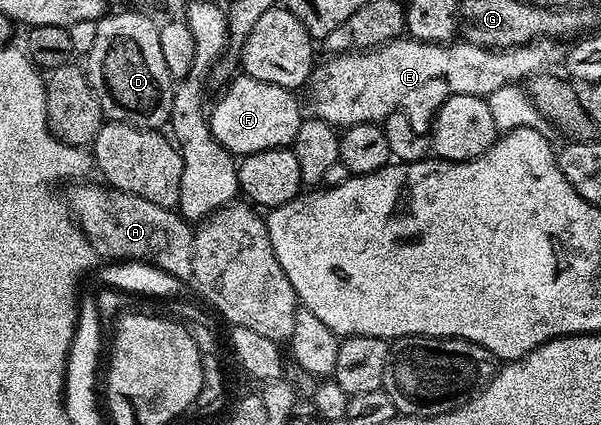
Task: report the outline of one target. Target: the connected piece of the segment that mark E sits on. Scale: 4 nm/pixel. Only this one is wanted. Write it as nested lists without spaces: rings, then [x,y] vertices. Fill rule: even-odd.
[[[403,35],[375,49],[363,49],[327,56],[327,61],[319,60],[315,64],[308,82],[310,89],[310,105],[313,116],[328,122],[335,127],[359,125],[369,121],[381,123],[388,115],[403,113],[412,124],[426,127],[438,114],[438,108],[452,95],[477,95],[486,97],[496,87],[525,82],[527,79],[543,72],[550,53],[545,44],[531,43],[517,45],[511,49],[485,49],[474,45],[471,41],[455,40],[453,43],[437,41],[416,41],[409,35]]]

